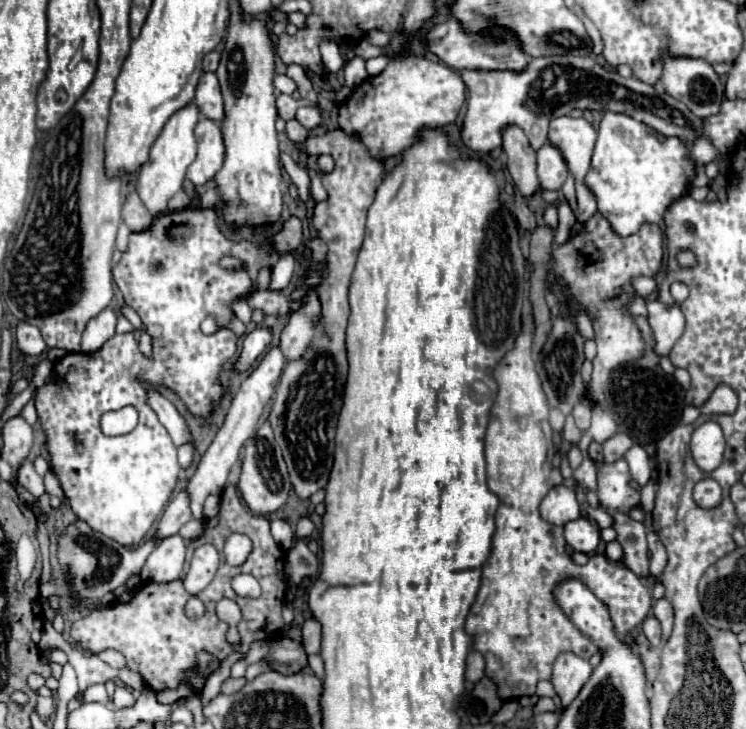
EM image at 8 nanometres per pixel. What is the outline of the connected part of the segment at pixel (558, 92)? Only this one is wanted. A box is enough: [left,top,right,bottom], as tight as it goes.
[461,57,719,165]

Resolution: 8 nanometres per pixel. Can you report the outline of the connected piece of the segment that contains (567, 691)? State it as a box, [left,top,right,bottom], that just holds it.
[551,653,593,707]

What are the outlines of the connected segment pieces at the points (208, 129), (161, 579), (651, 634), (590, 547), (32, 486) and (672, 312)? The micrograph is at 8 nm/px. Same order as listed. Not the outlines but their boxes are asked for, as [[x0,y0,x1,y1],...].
[[187,119,225,187],[141,535,185,583],[643,615,661,647],[565,517,601,555],[17,459,45,497],[647,301,685,355]]

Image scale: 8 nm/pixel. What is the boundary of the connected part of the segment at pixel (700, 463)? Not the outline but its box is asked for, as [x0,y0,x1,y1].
[691,421,725,473]

